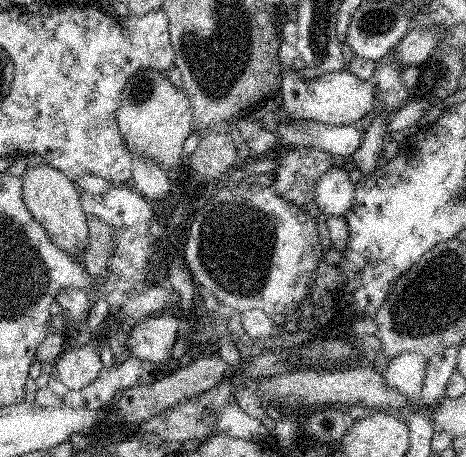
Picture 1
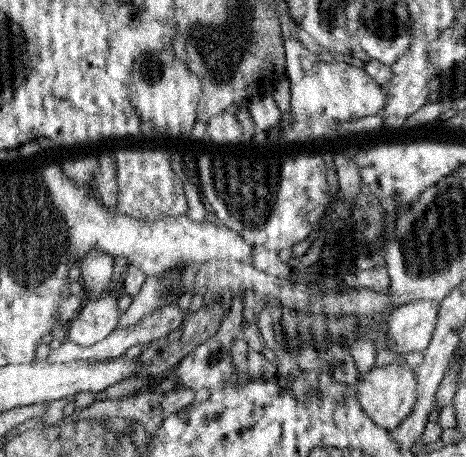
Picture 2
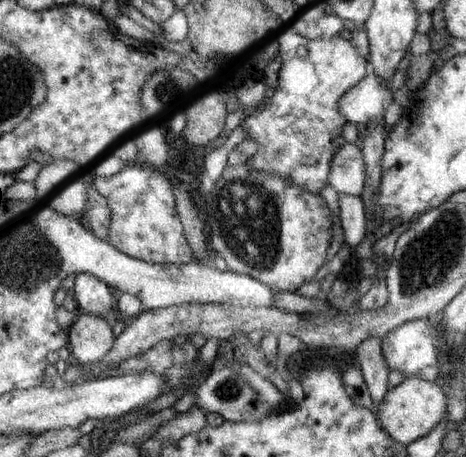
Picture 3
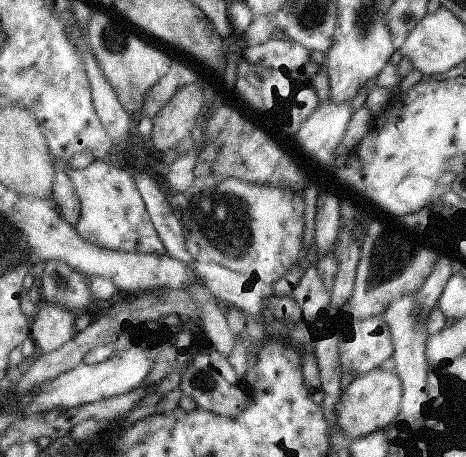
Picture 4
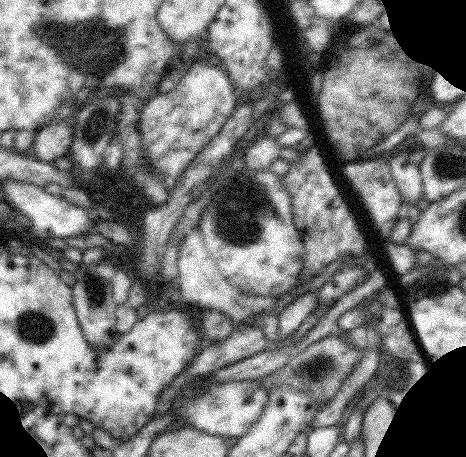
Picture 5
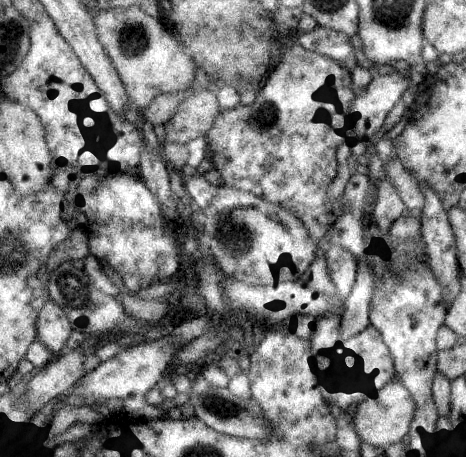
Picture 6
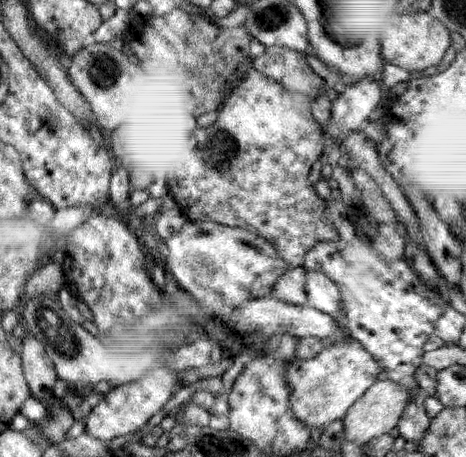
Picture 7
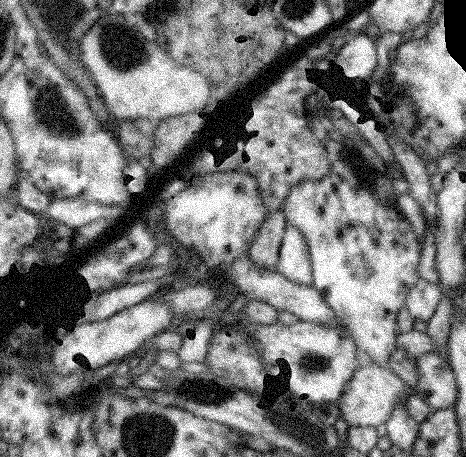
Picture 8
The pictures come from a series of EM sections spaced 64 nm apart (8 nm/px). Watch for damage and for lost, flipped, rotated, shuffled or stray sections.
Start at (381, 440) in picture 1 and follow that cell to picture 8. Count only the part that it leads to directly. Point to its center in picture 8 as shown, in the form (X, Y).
(372, 397)

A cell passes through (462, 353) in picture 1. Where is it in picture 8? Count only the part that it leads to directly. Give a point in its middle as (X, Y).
(423, 300)

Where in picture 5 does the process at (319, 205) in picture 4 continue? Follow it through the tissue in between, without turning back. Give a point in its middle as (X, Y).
(298, 311)

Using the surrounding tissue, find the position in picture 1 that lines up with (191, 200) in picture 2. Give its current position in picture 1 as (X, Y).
(180, 272)

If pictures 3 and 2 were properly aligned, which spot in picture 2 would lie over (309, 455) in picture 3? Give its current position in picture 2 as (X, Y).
(294, 422)

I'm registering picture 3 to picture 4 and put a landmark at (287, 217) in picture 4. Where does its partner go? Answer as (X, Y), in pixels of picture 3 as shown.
(316, 224)

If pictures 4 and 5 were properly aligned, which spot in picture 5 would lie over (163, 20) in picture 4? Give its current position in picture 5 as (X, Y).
(380, 76)

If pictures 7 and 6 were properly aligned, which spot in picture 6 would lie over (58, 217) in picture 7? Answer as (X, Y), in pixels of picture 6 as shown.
(81, 184)

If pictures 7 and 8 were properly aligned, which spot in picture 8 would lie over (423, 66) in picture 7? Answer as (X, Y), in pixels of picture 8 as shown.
(408, 31)

